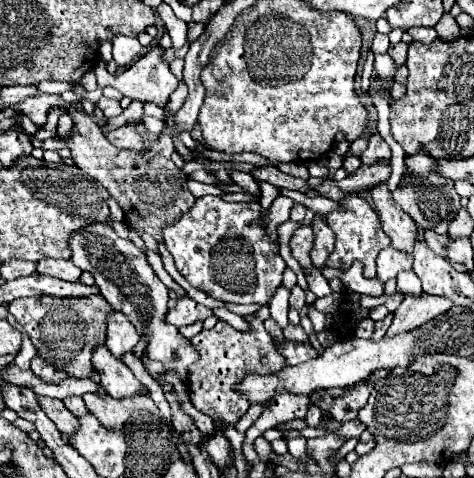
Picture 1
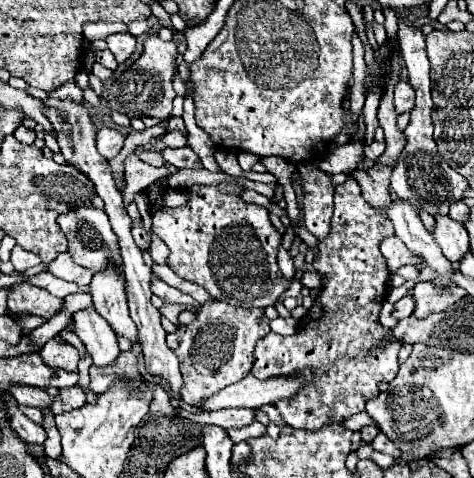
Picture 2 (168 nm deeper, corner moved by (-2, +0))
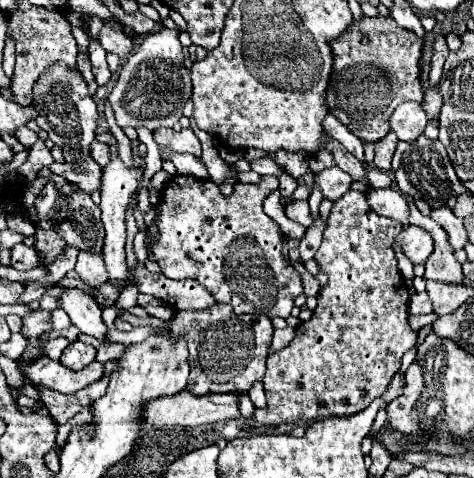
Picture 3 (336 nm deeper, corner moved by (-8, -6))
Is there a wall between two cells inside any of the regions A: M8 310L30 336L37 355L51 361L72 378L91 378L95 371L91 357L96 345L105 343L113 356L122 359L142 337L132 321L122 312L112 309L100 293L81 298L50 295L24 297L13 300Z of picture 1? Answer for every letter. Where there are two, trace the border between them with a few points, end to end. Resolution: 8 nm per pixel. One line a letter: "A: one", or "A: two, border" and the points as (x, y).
A: two, border (113, 309), (105, 318), (105, 342)

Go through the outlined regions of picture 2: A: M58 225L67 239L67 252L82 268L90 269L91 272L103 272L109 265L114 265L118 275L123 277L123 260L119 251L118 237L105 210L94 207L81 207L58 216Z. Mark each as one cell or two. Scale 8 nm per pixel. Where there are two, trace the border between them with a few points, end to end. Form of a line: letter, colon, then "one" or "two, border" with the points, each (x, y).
A: one

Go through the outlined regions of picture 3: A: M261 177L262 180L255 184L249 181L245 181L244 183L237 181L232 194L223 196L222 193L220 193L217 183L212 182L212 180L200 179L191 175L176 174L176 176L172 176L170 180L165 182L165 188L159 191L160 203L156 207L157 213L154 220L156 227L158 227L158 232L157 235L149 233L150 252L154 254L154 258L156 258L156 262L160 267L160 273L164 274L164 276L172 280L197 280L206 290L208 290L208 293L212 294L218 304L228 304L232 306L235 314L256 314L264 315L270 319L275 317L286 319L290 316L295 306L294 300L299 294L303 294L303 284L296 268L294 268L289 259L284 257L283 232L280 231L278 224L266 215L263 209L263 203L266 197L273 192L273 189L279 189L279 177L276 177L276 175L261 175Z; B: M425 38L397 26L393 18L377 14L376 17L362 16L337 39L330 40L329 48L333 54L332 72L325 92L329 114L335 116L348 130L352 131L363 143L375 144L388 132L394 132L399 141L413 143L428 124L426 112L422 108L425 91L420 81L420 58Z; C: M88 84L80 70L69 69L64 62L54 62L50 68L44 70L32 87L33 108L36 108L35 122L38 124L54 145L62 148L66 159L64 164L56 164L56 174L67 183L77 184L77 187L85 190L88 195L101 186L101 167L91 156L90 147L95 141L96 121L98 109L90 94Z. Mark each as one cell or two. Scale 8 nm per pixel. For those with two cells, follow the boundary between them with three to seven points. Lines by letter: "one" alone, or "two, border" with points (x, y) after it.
A: one
B: two, border (420, 104), (411, 101), (401, 103), (391, 114), (389, 120), (389, 128), (391, 130)
C: one

